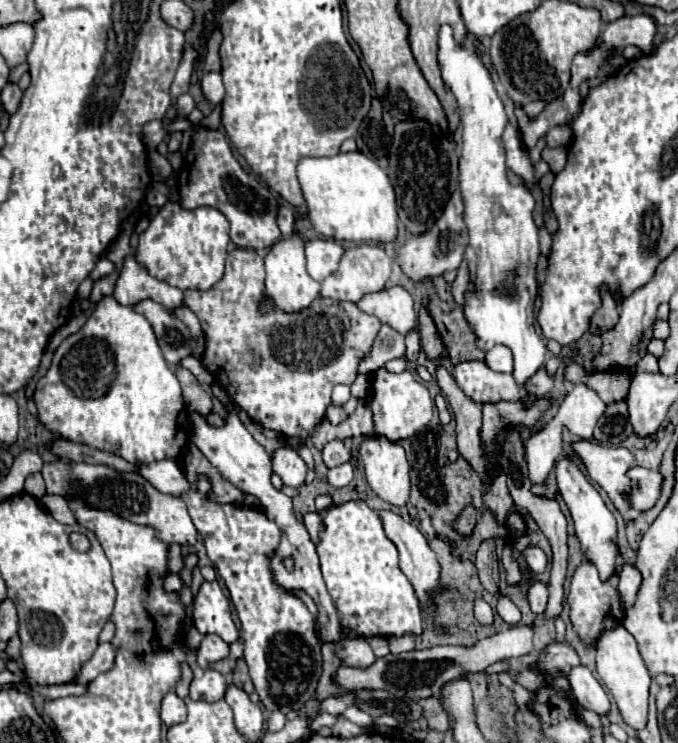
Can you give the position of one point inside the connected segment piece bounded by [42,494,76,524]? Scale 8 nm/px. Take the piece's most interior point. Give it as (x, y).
(58, 508)

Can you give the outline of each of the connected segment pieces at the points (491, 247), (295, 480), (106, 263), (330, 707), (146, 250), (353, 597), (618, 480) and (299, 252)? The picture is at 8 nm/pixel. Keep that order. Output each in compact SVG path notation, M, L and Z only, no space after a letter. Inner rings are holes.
M450 26L440 28L438 38L438 62L442 66L442 78L454 92L460 114L462 114L462 158L460 158L460 192L464 200L464 220L468 226L468 246L466 260L470 270L470 282L474 290L464 294L464 314L470 322L470 328L476 334L476 344L480 350L488 352L496 344L504 344L514 354L514 378L522 386L530 376L538 372L546 358L546 344L540 340L534 328L534 300L538 296L538 280L536 280L536 264L540 256L538 244L538 226L534 224L534 198L526 186L514 186L508 180L506 170L506 152L502 144L502 132L508 124L508 116L504 112L502 100L494 88L490 72L484 64L484 58L478 54L474 46L460 46L452 36ZM498 204L504 212L494 216L492 208Z
M282 446L272 454L272 470L282 478L282 482L290 488L300 488L306 482L306 464L296 454L296 450Z
M102 258L98 264L96 264L96 270L92 272L92 280L98 280L98 278L102 278L104 274L110 274L114 270L114 264L108 260L108 258Z
M346 692L342 696L330 696L330 698L326 698L326 700L320 702L318 714L328 712L328 714L334 714L334 716L340 716L344 712L344 708L356 704L356 700L358 700L356 692Z
M166 202L140 234L136 260L158 280L180 290L208 290L224 276L230 244L230 224L222 212L210 206L186 210L178 202Z
M358 500L358 502L346 502L346 504L340 504L340 506L332 506L332 508L328 508L328 512L322 514L322 516L324 516L326 530L322 530L322 534L320 534L322 542L318 544L318 556L320 556L320 566L322 566L324 582L326 582L328 592L330 592L330 596L332 596L332 600L334 600L338 612L340 612L340 624L346 626L346 628L352 628L352 630L354 630L356 634L360 634L360 636L374 634L374 636L386 636L386 638L388 638L388 636L402 636L402 634L420 634L420 632L422 632L422 616L420 616L418 598L414 596L414 588L412 588L410 580L406 580L404 572L402 572L400 566L398 566L398 550L396 550L396 546L386 538L382 526L380 526L378 514L376 514L366 502Z
M590 440L572 442L570 448L586 466L588 476L608 492L614 506L620 512L628 510L626 494L630 492L630 480L626 472L636 466L632 452L626 448L606 448Z
M294 228L294 238L278 240L268 256L264 258L266 264L266 296L274 300L274 304L284 312L298 312L302 308L308 308L312 300L320 294L320 282L310 278L306 272L306 258L304 258L304 244L306 240Z

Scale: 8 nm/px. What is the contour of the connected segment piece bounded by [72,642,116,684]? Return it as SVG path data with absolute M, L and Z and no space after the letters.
M106 642L100 644L94 652L94 656L90 660L86 660L86 664L82 664L78 676L72 680L72 684L90 684L98 674L108 672L114 666L114 656L116 656L116 648Z

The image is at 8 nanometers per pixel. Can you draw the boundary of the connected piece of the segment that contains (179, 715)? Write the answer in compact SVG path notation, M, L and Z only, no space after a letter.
M170 692L162 700L162 722L166 726L174 726L186 720L186 704L182 698L176 696L176 692Z

